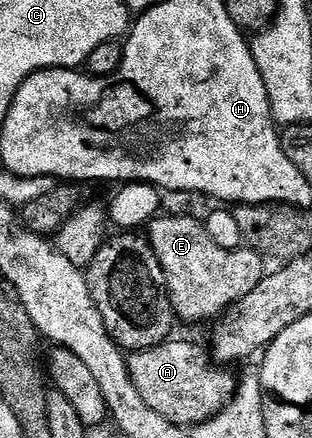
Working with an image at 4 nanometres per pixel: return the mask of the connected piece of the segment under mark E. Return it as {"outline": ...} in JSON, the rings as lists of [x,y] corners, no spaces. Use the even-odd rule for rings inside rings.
{"outline":[[[159,214],[146,225],[145,235],[157,254],[157,262],[161,262],[164,274],[167,275],[167,290],[171,294],[171,305],[176,317],[187,324],[199,324],[202,320],[214,321],[235,307],[235,303],[245,294],[253,294],[265,275],[264,257],[249,247],[225,250],[209,238],[204,221],[191,217],[167,216]]]}

